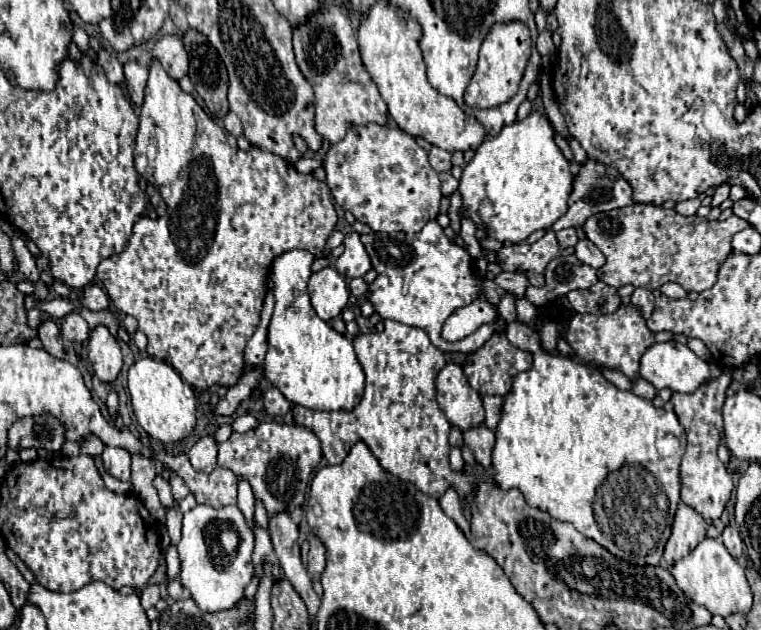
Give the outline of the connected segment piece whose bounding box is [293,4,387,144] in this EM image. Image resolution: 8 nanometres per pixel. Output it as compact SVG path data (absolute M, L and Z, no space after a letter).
M319 6L301 26L295 26L293 50L301 74L315 92L315 130L327 142L339 142L349 124L387 124L387 104L363 68L351 20L341 6Z

